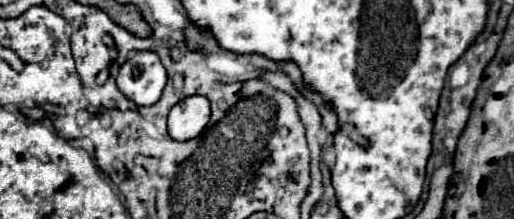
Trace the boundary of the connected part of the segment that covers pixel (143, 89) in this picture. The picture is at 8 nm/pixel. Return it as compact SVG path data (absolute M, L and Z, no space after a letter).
M137 51L123 63L117 75L119 91L137 105L155 105L165 83L167 71L153 51Z

